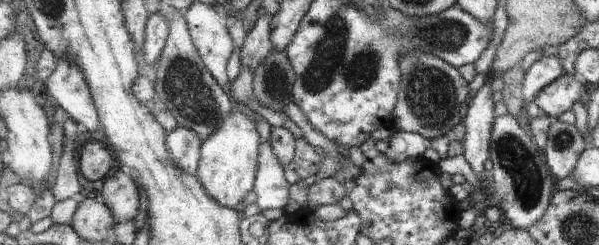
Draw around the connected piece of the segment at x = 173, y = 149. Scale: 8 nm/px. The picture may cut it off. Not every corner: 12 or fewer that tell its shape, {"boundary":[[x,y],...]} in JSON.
{"boundary":[[182,126],[166,136],[170,158],[194,176],[202,143]]}

